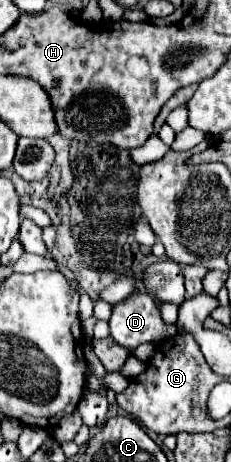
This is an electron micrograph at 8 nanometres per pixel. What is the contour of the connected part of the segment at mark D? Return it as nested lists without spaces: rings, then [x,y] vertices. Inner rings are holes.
[[[132,293],[112,307],[108,319],[110,335],[134,351],[140,343],[158,341],[160,335],[176,333],[176,325],[166,325],[160,317],[156,299],[150,293]]]

